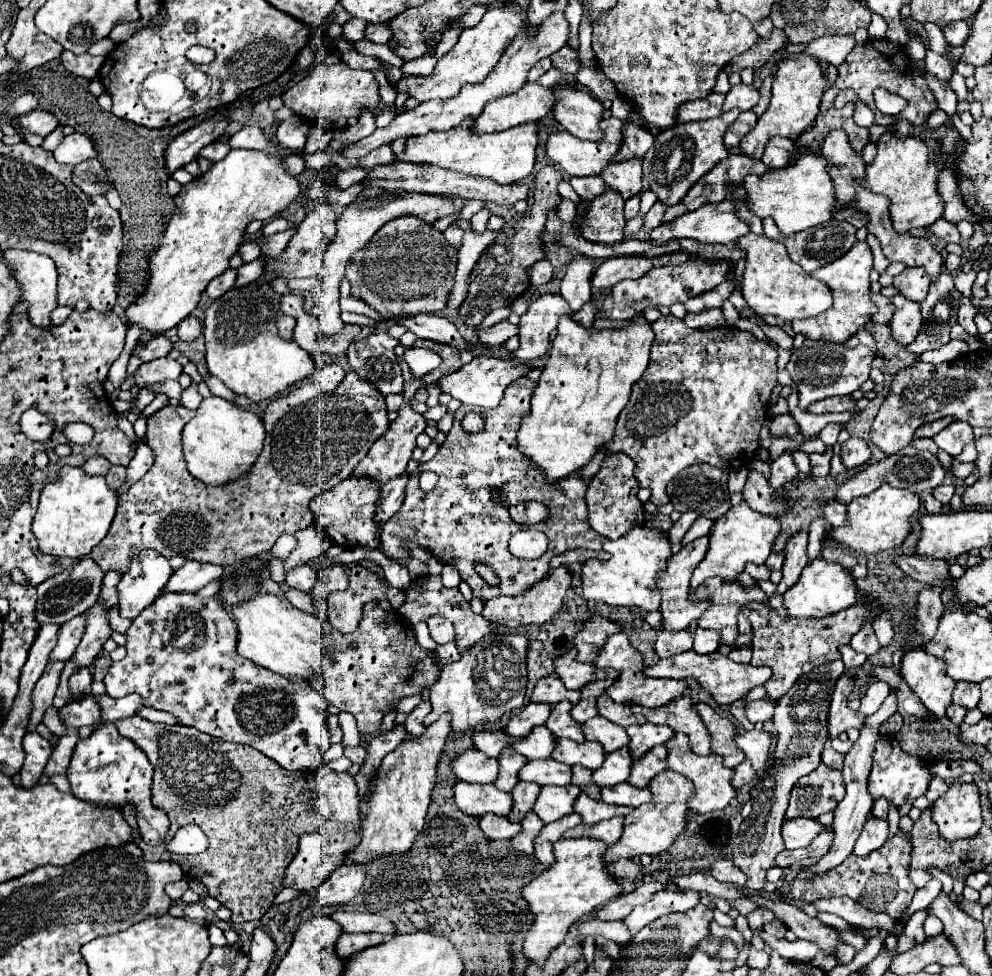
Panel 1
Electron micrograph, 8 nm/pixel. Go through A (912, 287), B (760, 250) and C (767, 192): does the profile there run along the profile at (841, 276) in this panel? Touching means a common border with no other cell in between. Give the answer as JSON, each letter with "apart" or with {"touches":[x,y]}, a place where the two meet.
{"A":"apart","B":{"touches":[823,311]},"C":"apart"}

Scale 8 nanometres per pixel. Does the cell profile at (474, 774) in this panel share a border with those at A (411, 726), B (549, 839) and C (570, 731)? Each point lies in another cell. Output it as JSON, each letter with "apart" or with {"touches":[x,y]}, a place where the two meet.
{"A":"apart","B":"apart","C":"apart"}

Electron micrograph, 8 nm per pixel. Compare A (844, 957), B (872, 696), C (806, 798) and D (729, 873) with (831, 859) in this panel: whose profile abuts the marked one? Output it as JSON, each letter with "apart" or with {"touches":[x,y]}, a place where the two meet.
{"A":"apart","B":{"touches":[880,704]},"C":{"touches":[844,789]},"D":"apart"}

